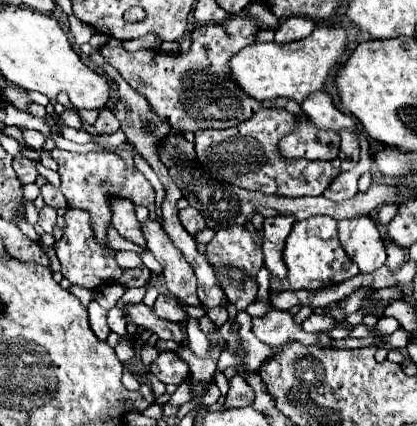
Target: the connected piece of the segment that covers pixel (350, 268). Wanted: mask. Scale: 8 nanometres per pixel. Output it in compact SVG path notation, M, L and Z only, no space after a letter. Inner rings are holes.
M315 216L299 220L293 224L293 230L283 248L283 262L287 266L287 278L271 276L271 292L283 290L319 290L325 286L341 284L359 274L359 268L347 258L345 250L337 240L337 222L327 216Z

